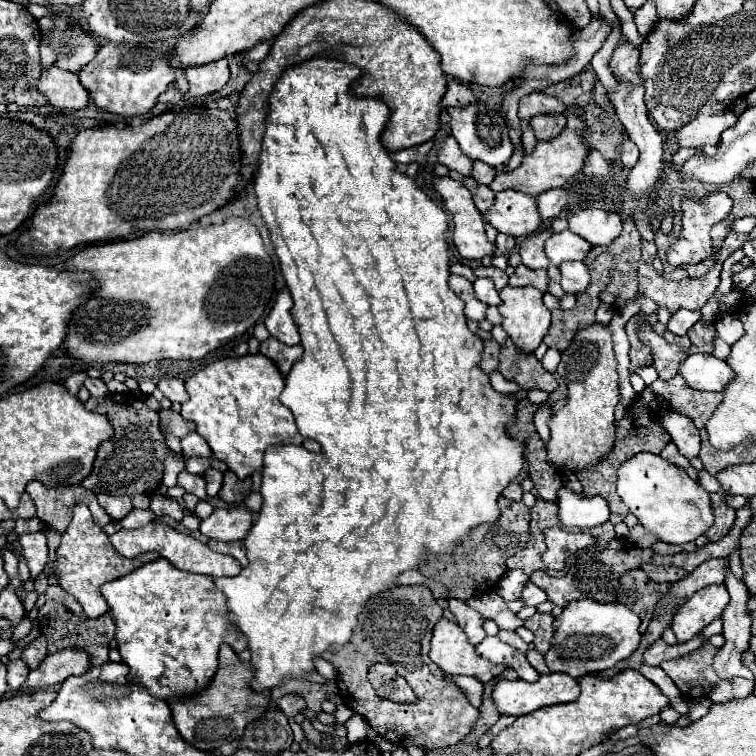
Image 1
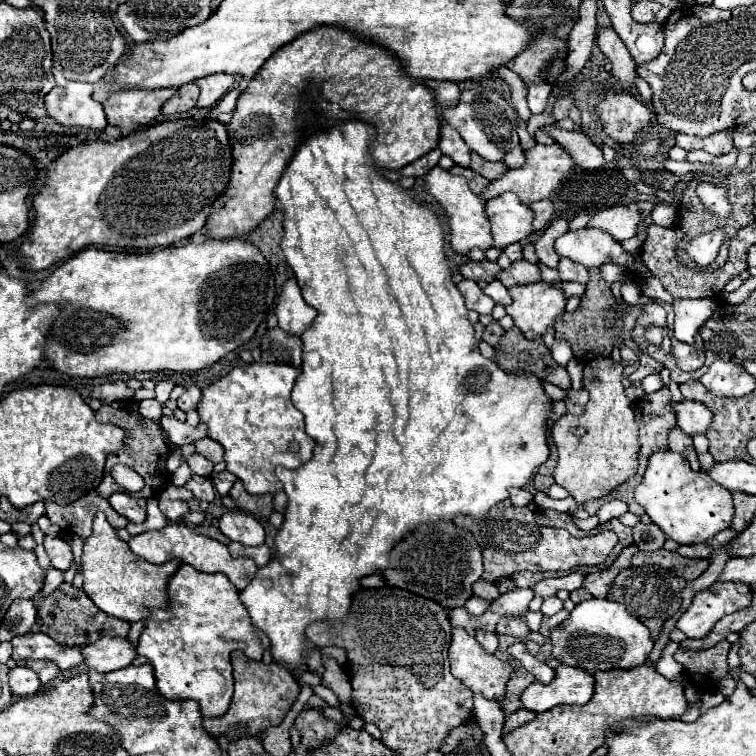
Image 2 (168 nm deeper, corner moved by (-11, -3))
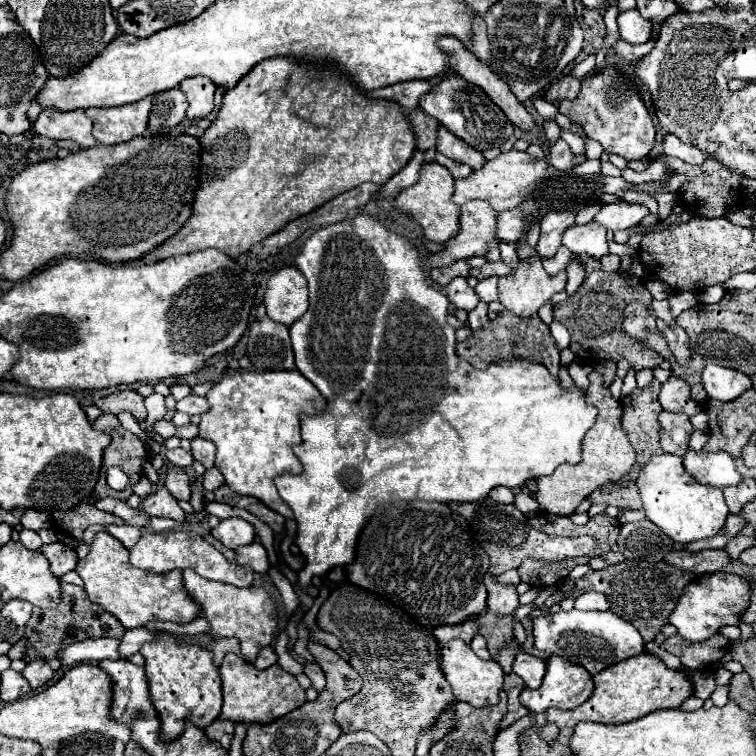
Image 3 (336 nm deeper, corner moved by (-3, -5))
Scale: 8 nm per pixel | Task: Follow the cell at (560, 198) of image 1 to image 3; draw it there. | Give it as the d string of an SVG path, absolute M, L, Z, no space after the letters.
M518 207L510 209L510 211L504 211L504 213L498 213L496 221L498 221L496 223L498 239L506 241L506 243L520 241L526 233L526 227L528 227L528 221L526 221L524 213Z

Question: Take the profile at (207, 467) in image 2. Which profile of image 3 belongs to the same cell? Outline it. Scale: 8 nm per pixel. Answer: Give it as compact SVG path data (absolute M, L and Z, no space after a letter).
M180 447L178 449L168 449L166 459L176 467L190 467L192 461L194 461L194 457L190 453L186 453L184 449L180 449Z

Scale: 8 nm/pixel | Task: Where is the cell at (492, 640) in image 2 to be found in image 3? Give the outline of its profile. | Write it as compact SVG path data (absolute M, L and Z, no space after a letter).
M474 635L470 647L472 647L472 651L474 651L478 657L482 657L482 659L490 659L490 653L488 653L488 649L486 649L486 639L484 639L482 635Z

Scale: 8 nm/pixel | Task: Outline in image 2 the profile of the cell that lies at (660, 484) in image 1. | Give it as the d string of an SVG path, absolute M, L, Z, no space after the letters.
M672 451L652 453L646 473L640 485L634 489L634 501L644 507L652 523L656 523L666 537L678 541L680 545L708 541L716 533L730 527L734 515L730 491L716 485L706 473L692 471L688 461L680 453Z

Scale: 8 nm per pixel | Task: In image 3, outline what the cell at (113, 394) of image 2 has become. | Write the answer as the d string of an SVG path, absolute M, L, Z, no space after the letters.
M118 391L118 393L112 393L108 397L102 397L96 401L96 405L104 411L104 413L122 413L122 411L128 411L138 423L146 421L146 407L144 407L144 397L136 391Z

